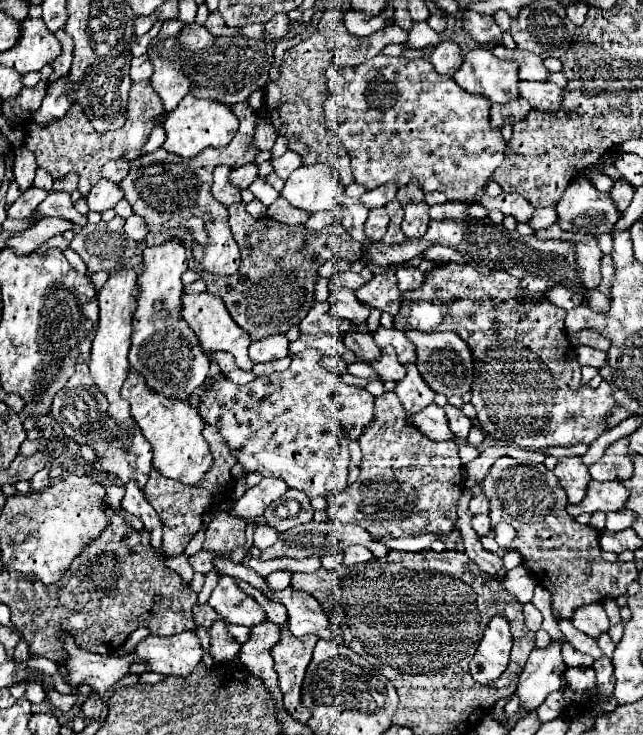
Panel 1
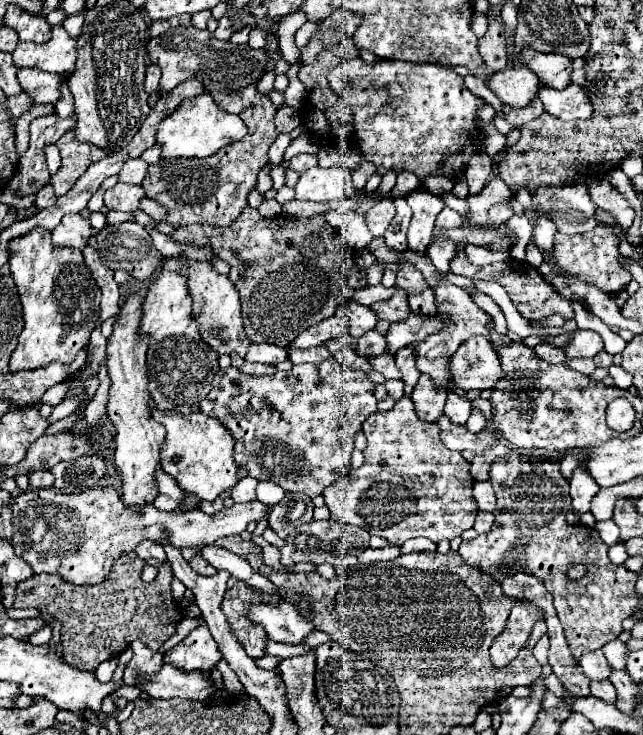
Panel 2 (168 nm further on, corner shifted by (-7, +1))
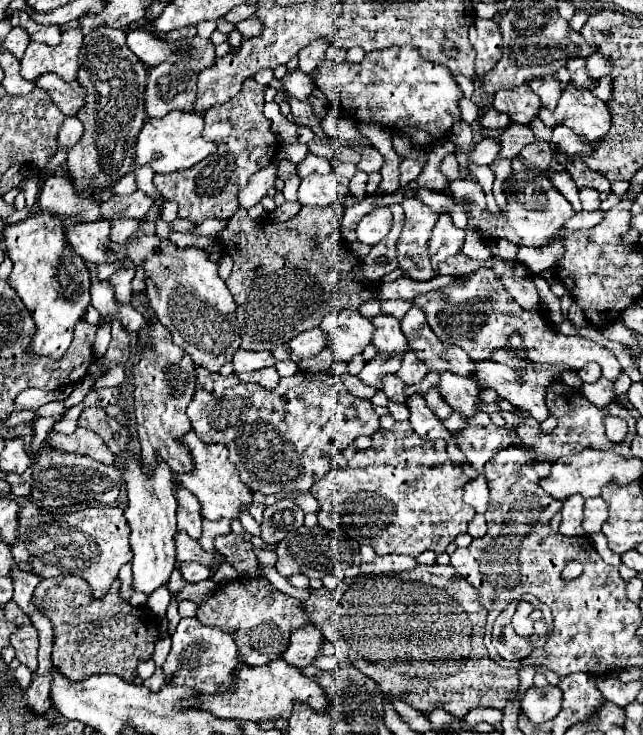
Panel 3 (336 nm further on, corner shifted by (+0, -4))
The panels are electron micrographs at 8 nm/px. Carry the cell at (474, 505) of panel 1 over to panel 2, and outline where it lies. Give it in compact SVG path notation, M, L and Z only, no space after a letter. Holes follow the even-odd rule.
M488 481L474 483L474 499L478 503L480 511L494 511L496 509L496 495Z

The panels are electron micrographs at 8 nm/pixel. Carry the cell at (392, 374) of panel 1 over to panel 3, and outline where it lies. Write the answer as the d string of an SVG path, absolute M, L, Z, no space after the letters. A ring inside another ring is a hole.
M409 350L407 354L404 354L401 370L397 372L397 376L399 376L405 384L415 384L415 382L423 380L425 374L427 374L427 364L417 358L415 350Z

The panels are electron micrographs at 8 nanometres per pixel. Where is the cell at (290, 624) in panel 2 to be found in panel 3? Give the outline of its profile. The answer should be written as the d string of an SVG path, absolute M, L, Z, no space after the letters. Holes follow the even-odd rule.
M305 626L293 632L289 650L285 650L283 658L289 666L295 668L311 666L313 660L321 656L321 644L323 644L323 634L315 626Z

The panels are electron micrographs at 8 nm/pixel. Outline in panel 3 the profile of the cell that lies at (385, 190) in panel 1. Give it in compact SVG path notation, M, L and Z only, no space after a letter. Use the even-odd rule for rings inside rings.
M405 158L399 170L401 170L401 186L407 186L411 180L415 180L421 174L423 166L415 158Z

